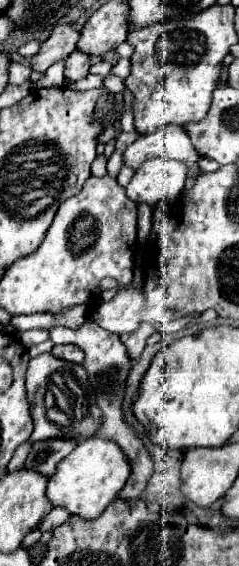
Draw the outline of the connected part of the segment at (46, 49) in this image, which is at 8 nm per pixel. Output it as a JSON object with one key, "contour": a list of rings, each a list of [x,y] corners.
{"contour":[[[70,24],[56,26],[52,30],[50,38],[40,46],[40,52],[32,58],[30,68],[34,72],[46,72],[48,66],[64,60],[66,56],[70,56],[76,50],[78,38],[80,38],[80,30],[76,26],[70,26]]]}

